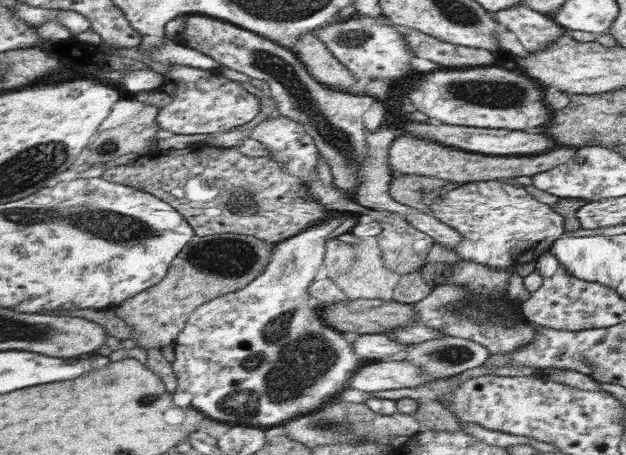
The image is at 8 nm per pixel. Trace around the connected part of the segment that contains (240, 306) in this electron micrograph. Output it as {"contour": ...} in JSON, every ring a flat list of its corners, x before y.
{"contour":[[331,212,329,216,317,222,315,226,308,227,308,229,300,231,299,234,293,237,277,242,272,247,272,256,269,259,269,263,267,263,267,266,264,267,264,270,261,271,261,274,253,282,250,282,241,290,211,299,193,311,188,322,185,323,177,338,173,341,174,359,170,362,172,371,177,379,176,391,191,395,190,409,202,411,206,417,227,423,228,425,259,426,266,429,273,427,273,425,279,425,283,421,289,421,295,415,299,417,299,413,307,413,323,406,331,398,337,397,337,393,343,389,343,385,348,387,349,380,353,373,357,371,357,367,359,367,359,358,355,354,355,351,351,351,349,343,343,339,341,333,337,333,337,331,333,331,333,329,329,329,329,327,325,327,321,323,315,307,309,305,311,299,309,299,305,287,308,287,313,282,316,271,322,265,325,242,328,239,327,237,329,237,329,233,333,233,351,214,349,212]]}

